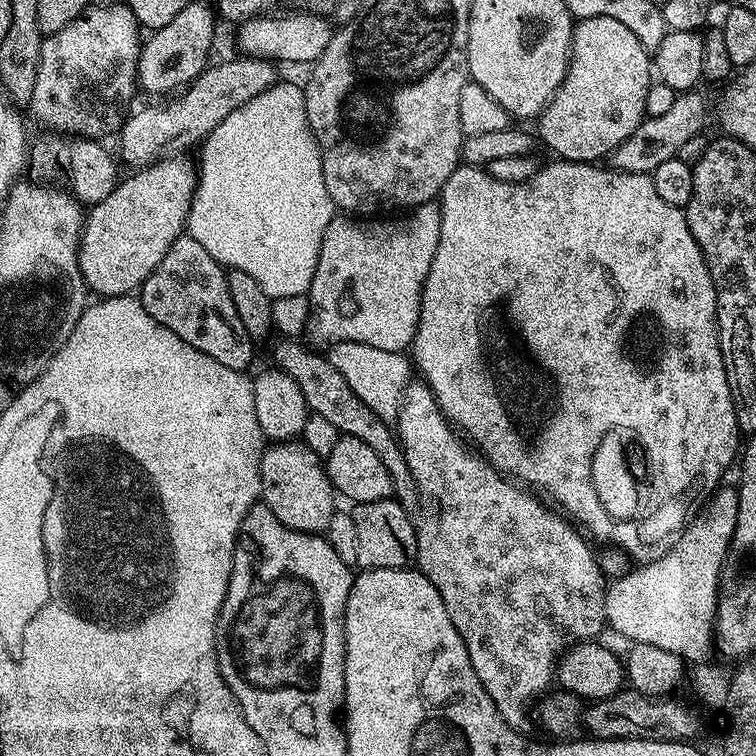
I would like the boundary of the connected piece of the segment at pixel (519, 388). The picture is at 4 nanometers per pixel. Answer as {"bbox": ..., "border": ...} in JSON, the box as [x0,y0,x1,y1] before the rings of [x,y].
{"bbox":[410,158,742,564],"border":[[[559,158],[551,162],[553,164],[545,168],[543,165],[537,170],[534,178],[517,184],[498,182],[480,166],[458,166],[454,174],[446,178],[444,189],[438,197],[438,250],[434,250],[434,262],[430,262],[430,274],[426,274],[420,317],[416,336],[410,345],[410,356],[419,379],[428,385],[449,424],[459,429],[496,471],[535,490],[549,505],[555,506],[577,525],[596,528],[606,520],[604,507],[602,502],[598,502],[598,494],[592,485],[594,452],[609,434],[620,430],[616,428],[633,432],[644,447],[644,460],[648,463],[648,476],[652,479],[652,509],[648,512],[648,525],[638,529],[636,536],[628,536],[624,529],[627,527],[620,526],[617,527],[620,529],[616,532],[616,540],[636,562],[648,564],[662,558],[662,554],[666,554],[670,546],[682,538],[702,505],[715,493],[721,483],[720,475],[732,463],[737,463],[742,448],[736,403],[732,400],[724,355],[720,349],[720,331],[716,325],[716,287],[710,278],[702,250],[698,242],[694,242],[694,234],[690,234],[685,209],[666,206],[658,190],[654,190],[649,173],[630,174],[608,166],[600,168],[604,166],[595,163],[579,164]]]}

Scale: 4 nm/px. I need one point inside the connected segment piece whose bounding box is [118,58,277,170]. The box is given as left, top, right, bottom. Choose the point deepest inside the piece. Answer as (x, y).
(154, 134)

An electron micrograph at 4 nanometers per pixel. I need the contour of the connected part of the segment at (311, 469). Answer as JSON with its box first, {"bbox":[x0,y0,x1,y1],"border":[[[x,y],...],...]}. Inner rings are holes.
{"bbox":[260,442,334,533],"border":[[[276,442],[265,447],[260,459],[260,495],[262,503],[282,522],[282,526],[294,532],[323,533],[324,527],[332,520],[332,496],[334,489],[328,481],[328,469],[322,463],[321,457],[314,454],[302,442]]]}

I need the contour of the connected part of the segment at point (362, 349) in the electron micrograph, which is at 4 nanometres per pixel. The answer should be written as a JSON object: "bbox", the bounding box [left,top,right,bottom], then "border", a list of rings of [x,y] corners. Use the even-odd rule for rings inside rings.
{"bbox":[327,342,414,421],"border":[[[342,342],[331,345],[327,357],[342,374],[342,378],[350,382],[350,390],[354,390],[354,394],[358,394],[358,398],[362,398],[366,406],[370,406],[370,410],[378,414],[378,418],[395,421],[404,402],[404,392],[414,376],[413,365],[404,352],[377,350],[376,347],[366,346],[362,342]]]}

